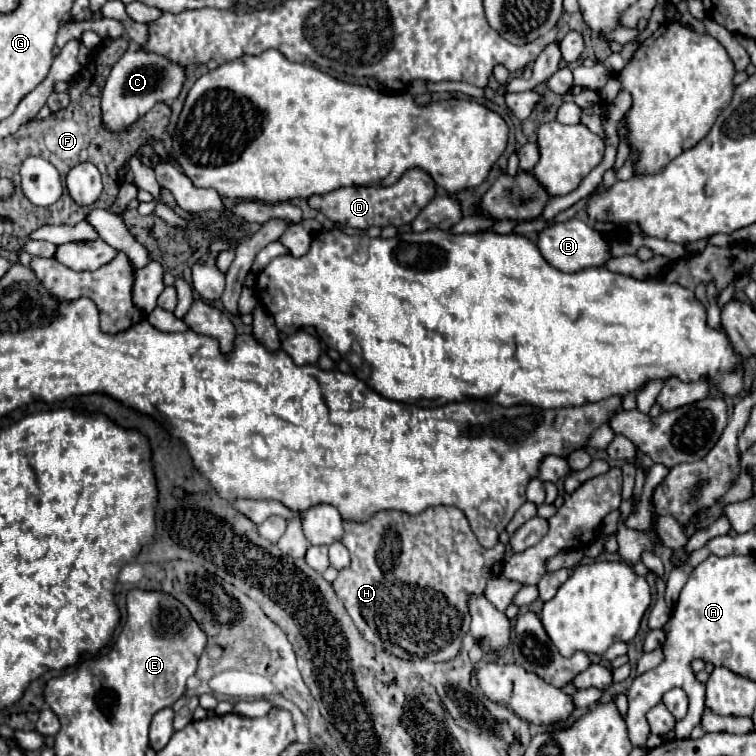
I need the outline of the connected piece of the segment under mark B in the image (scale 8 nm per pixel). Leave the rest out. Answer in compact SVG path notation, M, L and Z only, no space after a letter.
M571 218L567 222L555 222L543 228L537 236L537 248L551 266L567 272L583 270L583 266L603 266L603 262L609 260L609 244L605 242L605 238L577 218Z

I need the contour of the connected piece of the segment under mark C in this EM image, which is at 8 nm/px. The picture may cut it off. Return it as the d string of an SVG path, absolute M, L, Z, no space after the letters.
M127 50L113 66L103 90L105 96L103 124L109 130L123 130L131 126L131 122L149 112L151 106L155 106L155 102L171 104L179 96L183 82L185 74L181 66L167 62L167 58L159 54L147 54L143 50Z

